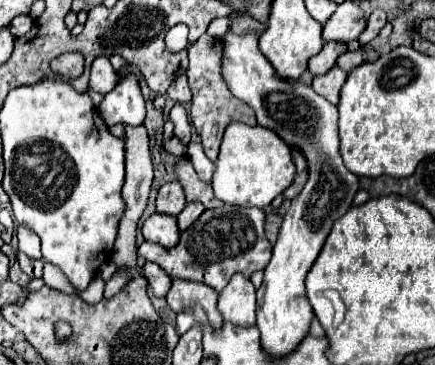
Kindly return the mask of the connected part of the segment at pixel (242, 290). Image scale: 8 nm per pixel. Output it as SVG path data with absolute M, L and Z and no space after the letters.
M236 273L222 289L220 313L226 321L240 327L250 327L256 323L256 289L242 273Z

